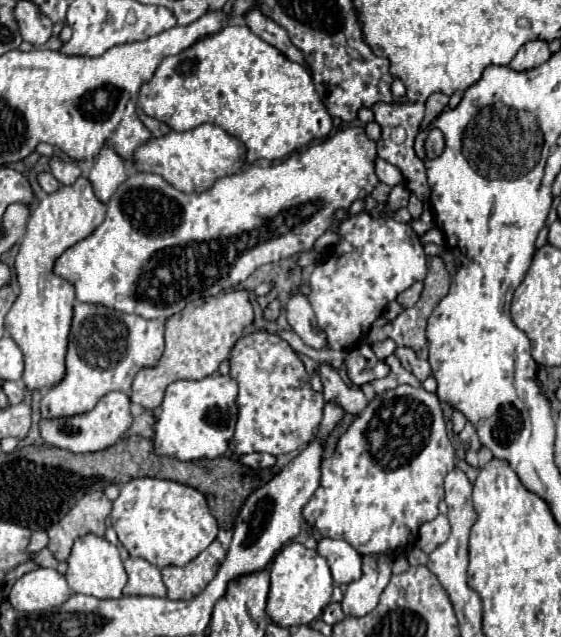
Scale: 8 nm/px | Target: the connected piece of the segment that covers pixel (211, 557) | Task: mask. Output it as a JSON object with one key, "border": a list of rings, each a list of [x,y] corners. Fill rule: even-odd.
{"border":[[[215,539],[201,555],[197,555],[191,563],[185,567],[163,567],[163,583],[167,585],[167,597],[169,599],[191,599],[199,595],[207,583],[215,577],[219,565],[225,561],[227,551],[221,547],[221,543]]]}

